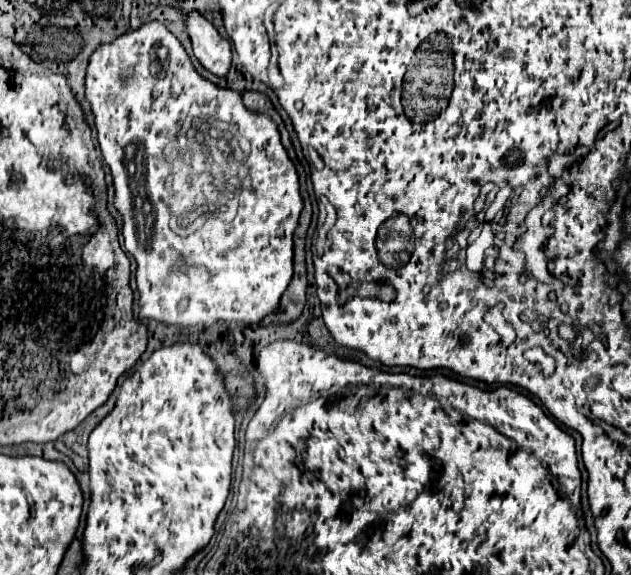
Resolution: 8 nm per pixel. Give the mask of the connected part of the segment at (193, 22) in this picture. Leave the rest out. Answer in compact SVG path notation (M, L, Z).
M189 12L185 26L191 36L193 54L201 66L219 78L227 76L231 68L231 44L199 12Z

